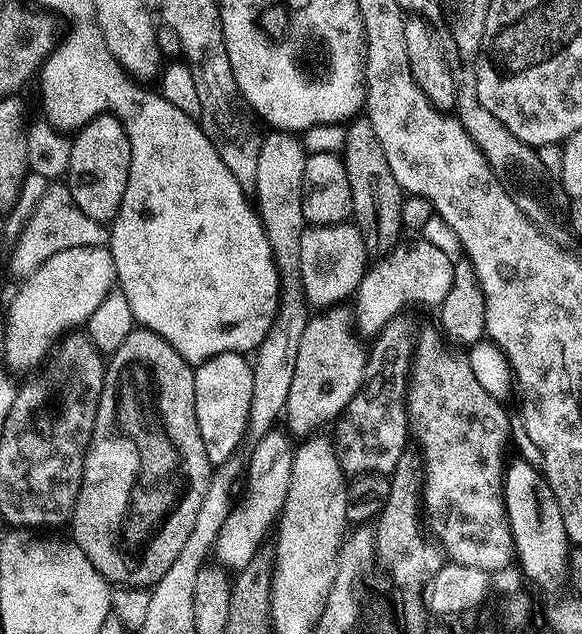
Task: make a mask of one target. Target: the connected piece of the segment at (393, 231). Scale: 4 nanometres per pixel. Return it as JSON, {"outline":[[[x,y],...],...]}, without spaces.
{"outline":[[[368,118],[354,119],[345,128],[343,159],[347,170],[347,182],[351,182],[352,223],[356,224],[361,232],[365,251],[370,257],[386,256],[402,239],[403,193],[399,182],[395,182],[395,174],[391,174],[391,166],[387,166],[383,146],[379,146],[379,138],[375,138],[375,130]]]}

